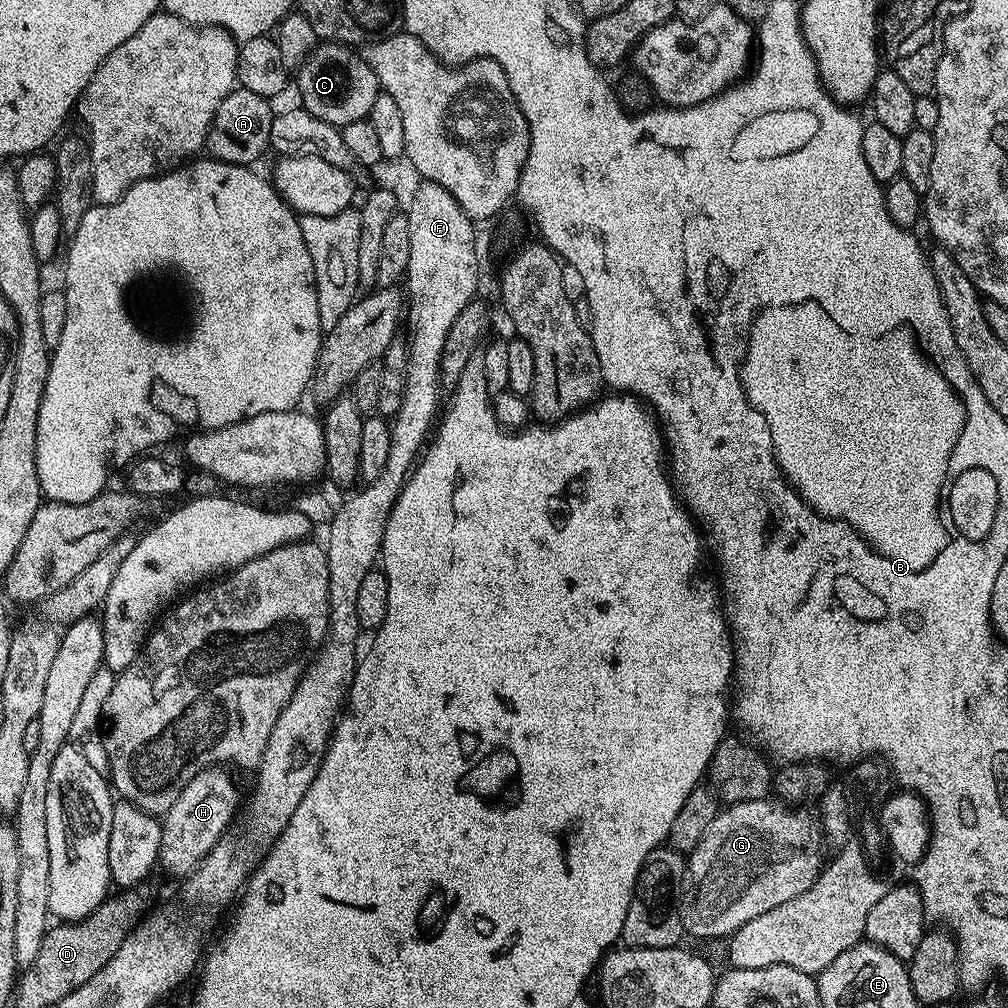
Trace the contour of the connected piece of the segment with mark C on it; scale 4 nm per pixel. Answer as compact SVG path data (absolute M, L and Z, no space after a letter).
M335 42L317 43L295 73L294 88L295 84L300 91L299 103L304 109L314 114L314 118L322 118L322 122L330 122L339 129L350 122L367 120L374 98L382 91L374 70L370 70L363 55L349 45Z

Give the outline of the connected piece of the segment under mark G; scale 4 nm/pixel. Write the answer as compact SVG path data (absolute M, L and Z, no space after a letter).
M769 798L730 804L716 815L714 822L710 822L710 830L702 834L702 842L698 842L696 849L686 856L680 917L689 937L697 936L700 940L731 937L732 933L746 926L746 922L758 918L758 914L766 914L766 910L774 910L774 906L782 906L814 886L822 871L822 824L804 808L807 807L785 806Z

